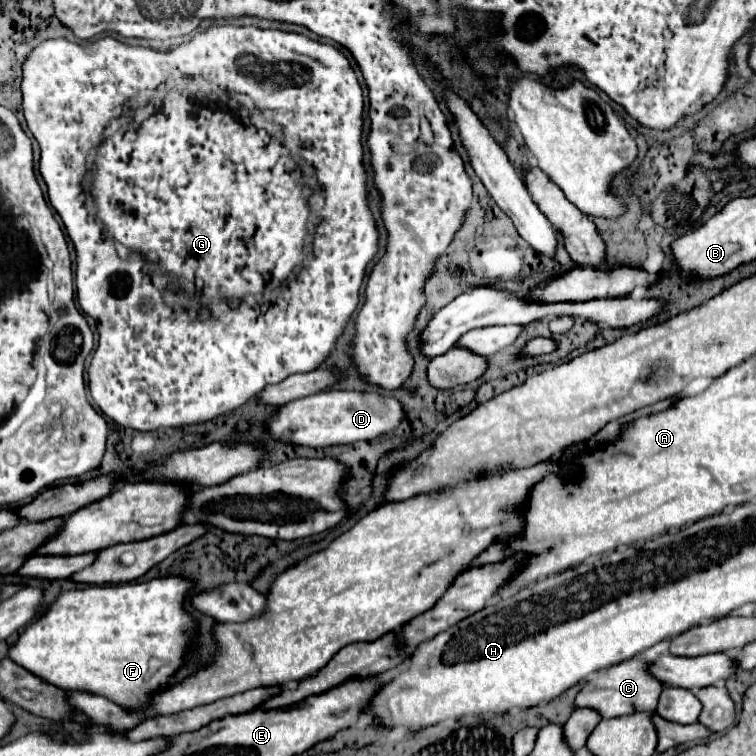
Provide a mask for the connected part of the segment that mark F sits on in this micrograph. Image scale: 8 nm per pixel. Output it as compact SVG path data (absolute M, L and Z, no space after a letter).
M155 578L151 582L141 582L141 584L135 584L135 582L129 582L129 584L115 584L115 586L87 586L87 588L81 588L81 590L63 590L55 602L51 602L45 610L45 614L41 618L37 618L35 622L31 622L25 632L17 638L17 642L9 648L7 652L7 658L11 658L15 664L23 666L25 670L31 670L31 674L39 676L41 680L45 680L47 684L53 684L57 688L63 688L63 690L87 690L87 692L95 692L95 694L101 694L101 696L107 696L111 698L113 702L121 704L123 708L135 708L139 704L143 704L147 698L153 696L153 692L165 684L173 672L179 670L179 666L183 664L183 654L193 638L193 618L183 610L183 604L185 604L185 596L187 592L193 588L193 582L191 580L185 580L185 578Z

